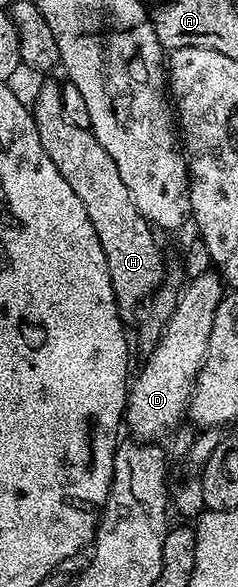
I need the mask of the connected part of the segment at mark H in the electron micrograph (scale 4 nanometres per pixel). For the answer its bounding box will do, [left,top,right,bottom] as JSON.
[30,80,165,313]

